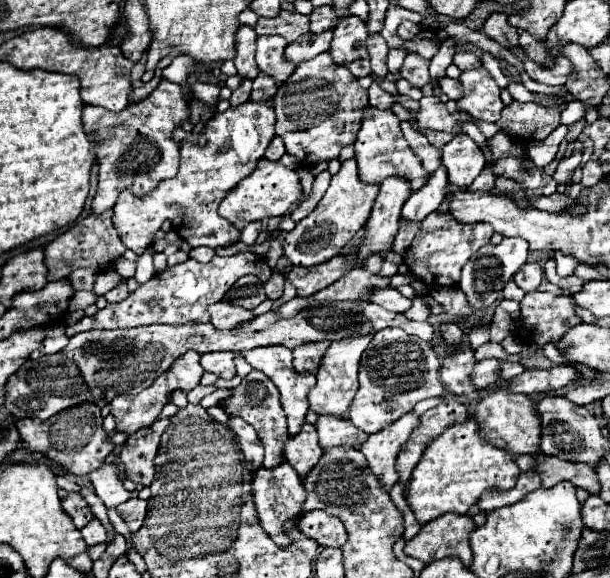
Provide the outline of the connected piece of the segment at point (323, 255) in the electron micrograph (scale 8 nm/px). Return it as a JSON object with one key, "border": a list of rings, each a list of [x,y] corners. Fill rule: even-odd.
{"border":[[[356,159],[342,161],[340,171],[332,177],[328,191],[324,193],[324,197],[320,199],[316,209],[308,217],[298,221],[292,231],[282,233],[284,255],[292,261],[292,265],[310,267],[310,265],[318,265],[318,263],[334,257],[336,253],[340,253],[340,249],[368,221],[370,211],[372,211],[372,203],[378,197],[378,189],[380,189],[378,185],[370,185],[370,183],[360,181]]]}

